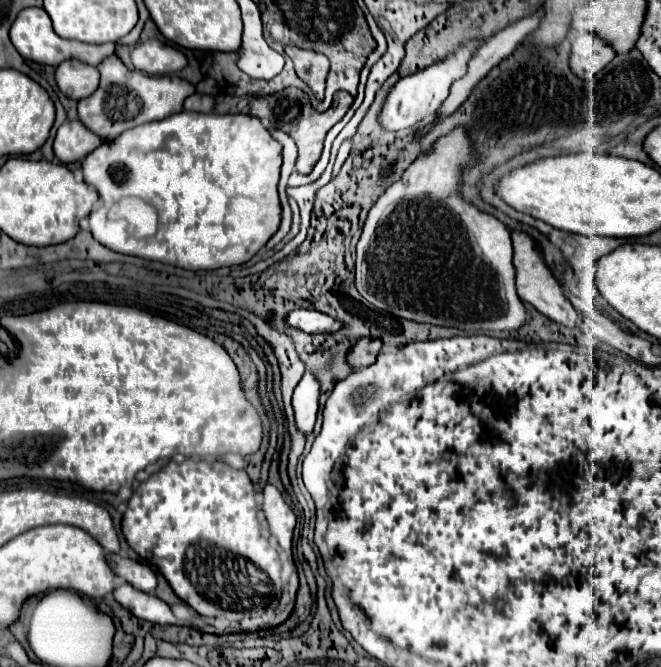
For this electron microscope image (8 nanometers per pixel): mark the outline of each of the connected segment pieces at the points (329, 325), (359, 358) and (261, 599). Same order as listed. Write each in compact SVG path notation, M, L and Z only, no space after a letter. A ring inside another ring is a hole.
M294 310L288 314L288 326L304 330L304 332L314 332L314 334L324 334L324 332L338 332L344 324L324 312L316 310Z
M360 338L352 346L352 352L348 354L348 360L350 360L352 368L362 368L362 366L374 364L380 352L382 352L382 342L380 340L376 340L376 338Z
M184 460L182 464L168 462L136 488L122 520L122 532L130 548L144 562L156 566L176 596L198 614L216 618L228 608L264 608L264 630L276 628L278 598L282 596L282 562L278 552L262 536L254 488L244 470L234 470L220 460L216 460L216 466L194 460ZM268 608L274 610L270 618L266 616Z

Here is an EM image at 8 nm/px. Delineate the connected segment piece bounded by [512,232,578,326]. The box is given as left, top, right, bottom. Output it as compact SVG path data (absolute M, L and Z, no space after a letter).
M514 232L512 234L512 244L514 244L514 268L516 268L516 288L518 288L518 296L520 300L532 304L540 314L544 314L546 318L568 326L568 312L578 312L574 310L574 306L568 302L568 298L564 296L562 288L558 286L558 282L554 280L554 276L550 274L550 270L544 266L542 260L542 252L540 248L522 232Z

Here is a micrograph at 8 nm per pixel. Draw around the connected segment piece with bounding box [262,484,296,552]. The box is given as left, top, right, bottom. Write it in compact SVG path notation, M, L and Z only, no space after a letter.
M266 484L262 508L268 520L268 528L278 538L282 552L292 552L292 532L296 526L296 516L276 486Z

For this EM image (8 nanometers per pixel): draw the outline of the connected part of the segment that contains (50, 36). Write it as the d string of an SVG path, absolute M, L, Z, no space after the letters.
M26 8L26 10L22 10L18 14L18 18L14 20L14 24L10 28L10 34L12 34L12 44L22 54L22 58L28 58L28 60L38 62L38 64L56 66L56 64L60 64L60 60L66 60L66 56L76 56L78 60L84 60L92 66L98 66L102 60L106 60L114 54L114 44L112 42L94 46L94 44L74 42L74 40L66 40L66 38L56 36L56 32L52 28L52 22L48 20L48 14L44 12L44 8Z

